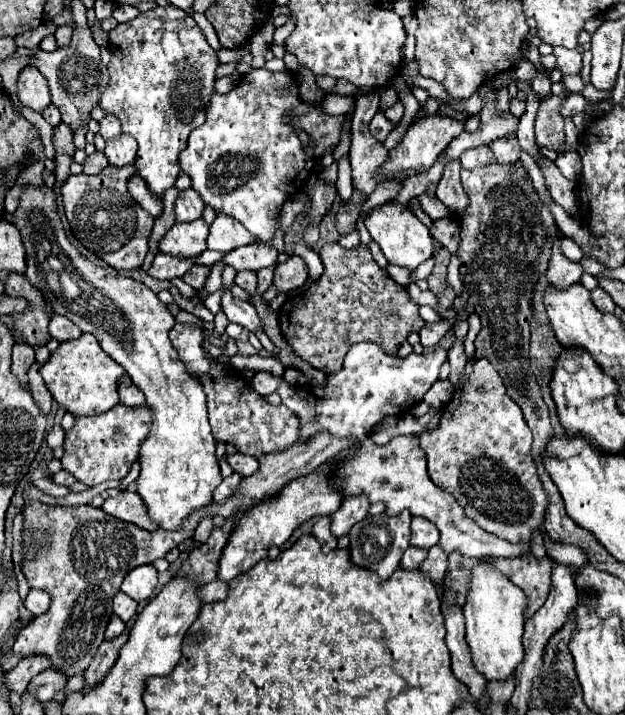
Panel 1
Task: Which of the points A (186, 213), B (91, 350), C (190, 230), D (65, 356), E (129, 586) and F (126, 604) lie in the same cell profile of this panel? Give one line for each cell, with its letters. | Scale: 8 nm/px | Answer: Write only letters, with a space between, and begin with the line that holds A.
A
B D
C
E
F

